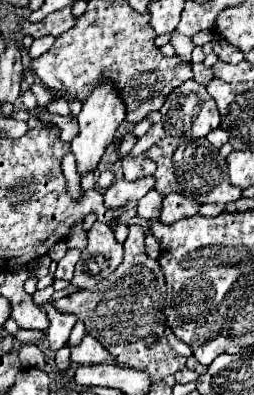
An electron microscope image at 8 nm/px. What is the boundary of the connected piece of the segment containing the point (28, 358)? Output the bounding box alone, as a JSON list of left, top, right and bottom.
[19,344,45,368]

